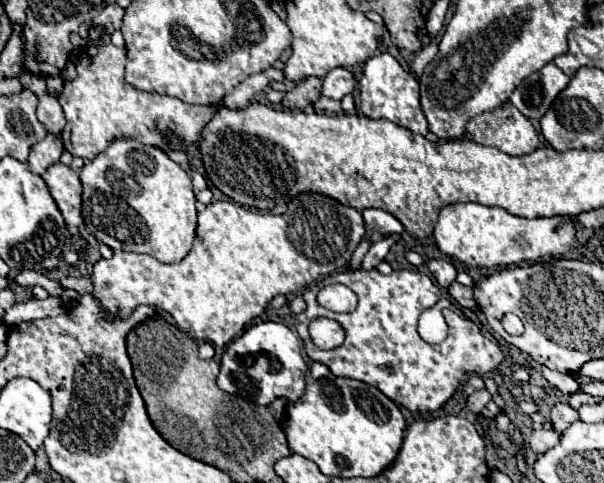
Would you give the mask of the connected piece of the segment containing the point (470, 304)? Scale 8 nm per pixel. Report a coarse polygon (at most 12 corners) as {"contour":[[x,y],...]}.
{"contour":[[459,282],[449,286],[449,294],[463,308],[475,308],[473,290]]}

